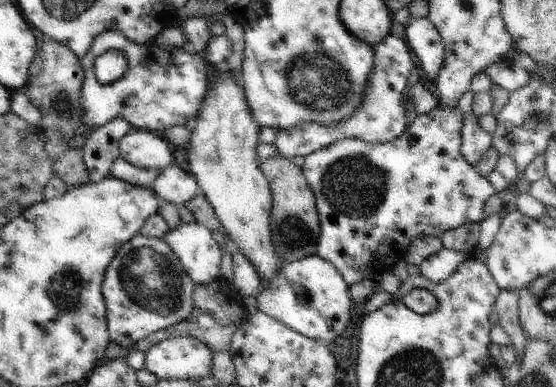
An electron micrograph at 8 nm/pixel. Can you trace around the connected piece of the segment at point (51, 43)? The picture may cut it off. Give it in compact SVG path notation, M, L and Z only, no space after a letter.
M39 35L43 67L40 74L31 77L22 91L30 102L39 110L42 120L38 126L59 130L64 140L72 140L78 134L78 128L83 122L83 106L81 105L81 90L84 84L85 72L81 60L68 46L47 37Z

